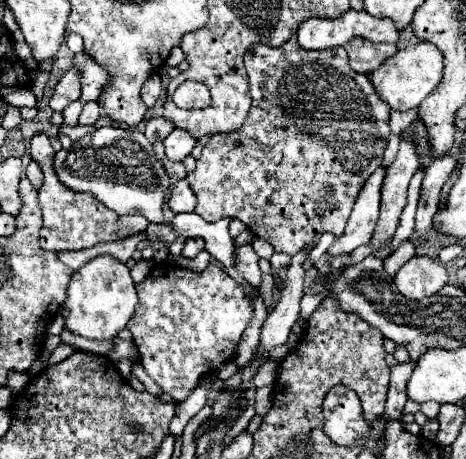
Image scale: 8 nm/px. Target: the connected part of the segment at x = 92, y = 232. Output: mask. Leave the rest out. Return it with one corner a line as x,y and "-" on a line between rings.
36,133
32,137
30,157
42,167
42,173
44,173
44,185
38,191
42,217
44,217
44,225
40,229
42,249
46,249
46,251
86,249
86,247
94,247
94,245
104,243
104,241
116,241
116,239
124,239
124,237
130,237
134,233
146,231
148,221
144,221
144,217
140,217
140,215
132,215
132,217
116,215
104,203
96,201
94,195
76,193
76,191
70,191
64,185
60,185
60,181
58,181
58,177
56,177
56,173
52,169
54,153
56,151
52,149
50,139
48,139
46,133

